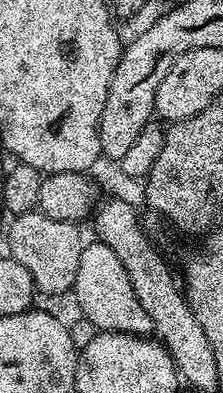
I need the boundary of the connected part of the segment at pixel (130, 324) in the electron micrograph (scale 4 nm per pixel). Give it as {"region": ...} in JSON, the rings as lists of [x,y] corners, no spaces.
{"region":[[[97,239],[84,244],[81,251],[81,267],[77,267],[77,279],[73,290],[73,298],[79,304],[81,312],[87,316],[96,330],[104,333],[134,333],[147,335],[153,326],[149,315],[145,315],[145,307],[141,307],[137,299],[137,291],[133,291],[133,283],[129,283],[129,275],[125,275],[125,267],[121,267],[121,259],[109,251]]]}

